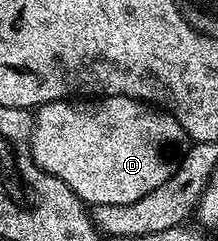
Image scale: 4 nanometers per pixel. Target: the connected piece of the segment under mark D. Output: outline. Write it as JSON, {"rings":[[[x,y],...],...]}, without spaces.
{"rings":[[[126,95],[86,97],[81,101],[57,99],[54,103],[43,103],[41,107],[33,112],[33,116],[34,128],[30,138],[30,152],[36,161],[36,165],[40,165],[42,171],[52,173],[52,177],[60,177],[60,181],[64,181],[64,185],[68,185],[68,189],[72,189],[72,193],[76,193],[81,197],[83,203],[94,207],[100,205],[132,205],[132,201],[140,201],[140,197],[152,193],[152,189],[156,189],[156,185],[164,185],[164,181],[168,181],[168,177],[172,177],[172,173],[178,168],[184,154],[184,148],[188,143],[184,129],[171,115],[167,115],[165,111],[157,106],[144,103],[140,99],[130,99]]]}

